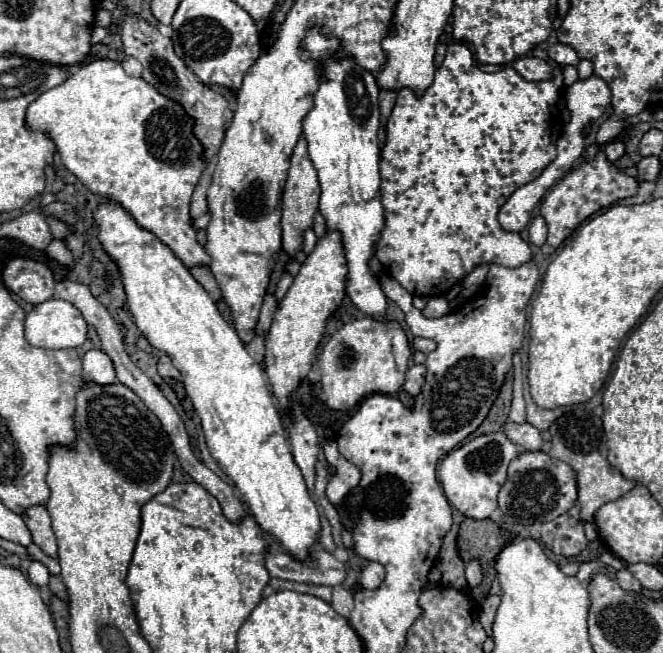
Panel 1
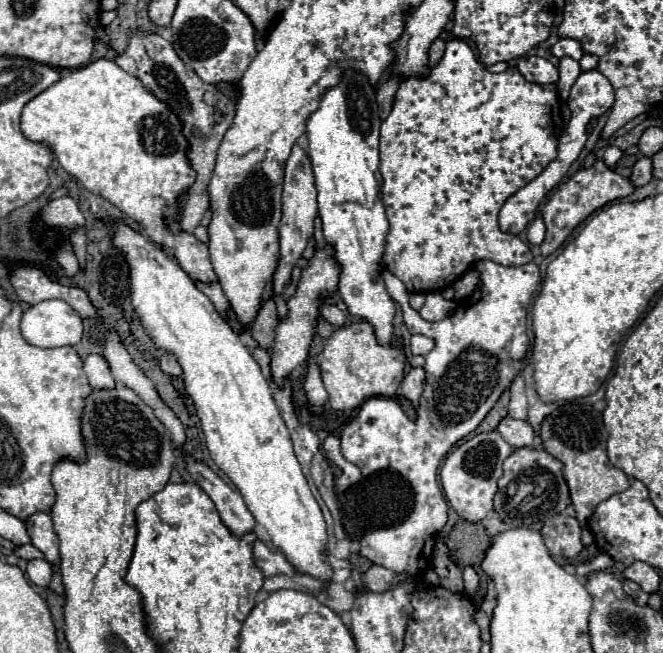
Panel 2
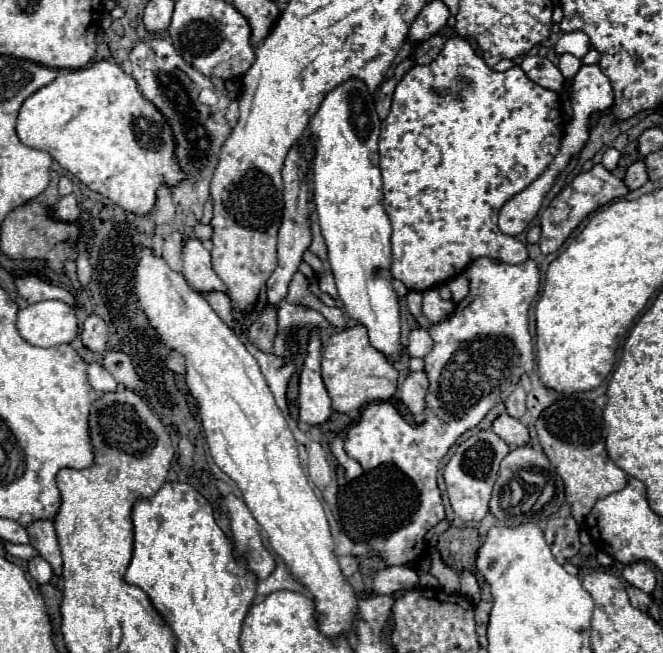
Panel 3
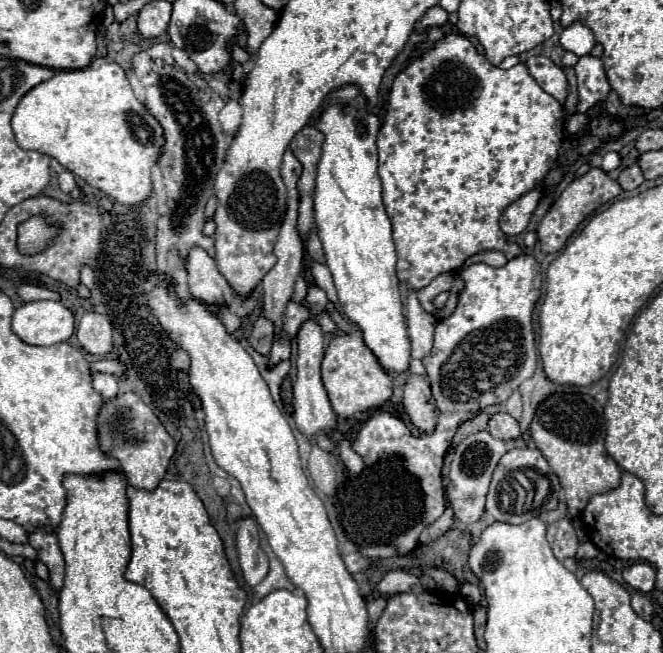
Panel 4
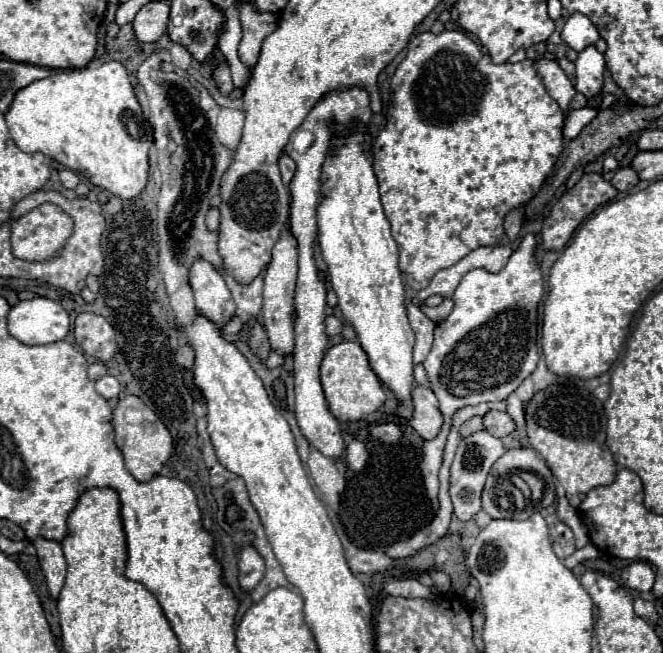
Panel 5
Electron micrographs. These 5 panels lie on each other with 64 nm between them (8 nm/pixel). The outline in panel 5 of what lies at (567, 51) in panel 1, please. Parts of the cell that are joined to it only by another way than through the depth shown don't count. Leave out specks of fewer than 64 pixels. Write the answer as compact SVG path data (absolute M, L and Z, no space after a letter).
M574 14L566 20L564 30L562 30L562 40L576 52L582 52L584 48L592 46L598 42L598 30L594 28L594 24L590 24L590 20L582 14Z

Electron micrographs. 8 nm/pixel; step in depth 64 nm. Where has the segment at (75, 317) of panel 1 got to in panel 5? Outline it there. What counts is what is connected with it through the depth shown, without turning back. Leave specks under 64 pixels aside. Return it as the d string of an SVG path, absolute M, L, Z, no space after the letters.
M22 300L10 308L8 330L22 344L52 344L70 332L70 316L54 300Z

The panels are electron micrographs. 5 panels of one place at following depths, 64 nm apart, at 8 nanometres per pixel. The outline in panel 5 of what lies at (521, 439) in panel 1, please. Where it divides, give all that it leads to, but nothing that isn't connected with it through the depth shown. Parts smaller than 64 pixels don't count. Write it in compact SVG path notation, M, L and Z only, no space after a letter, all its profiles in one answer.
M494 410L484 416L484 426L496 438L504 438L516 430L516 424L508 412L494 412Z

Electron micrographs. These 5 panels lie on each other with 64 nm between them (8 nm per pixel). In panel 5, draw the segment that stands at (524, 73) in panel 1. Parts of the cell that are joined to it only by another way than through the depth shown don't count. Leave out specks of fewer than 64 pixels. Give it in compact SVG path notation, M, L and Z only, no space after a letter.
M538 56L534 60L534 68L536 68L538 76L542 78L542 84L548 90L548 94L560 104L560 108L564 112L568 112L568 104L570 104L572 96L576 94L576 90L574 90L572 82L568 80L568 76L558 66L558 62L548 60L546 56Z

